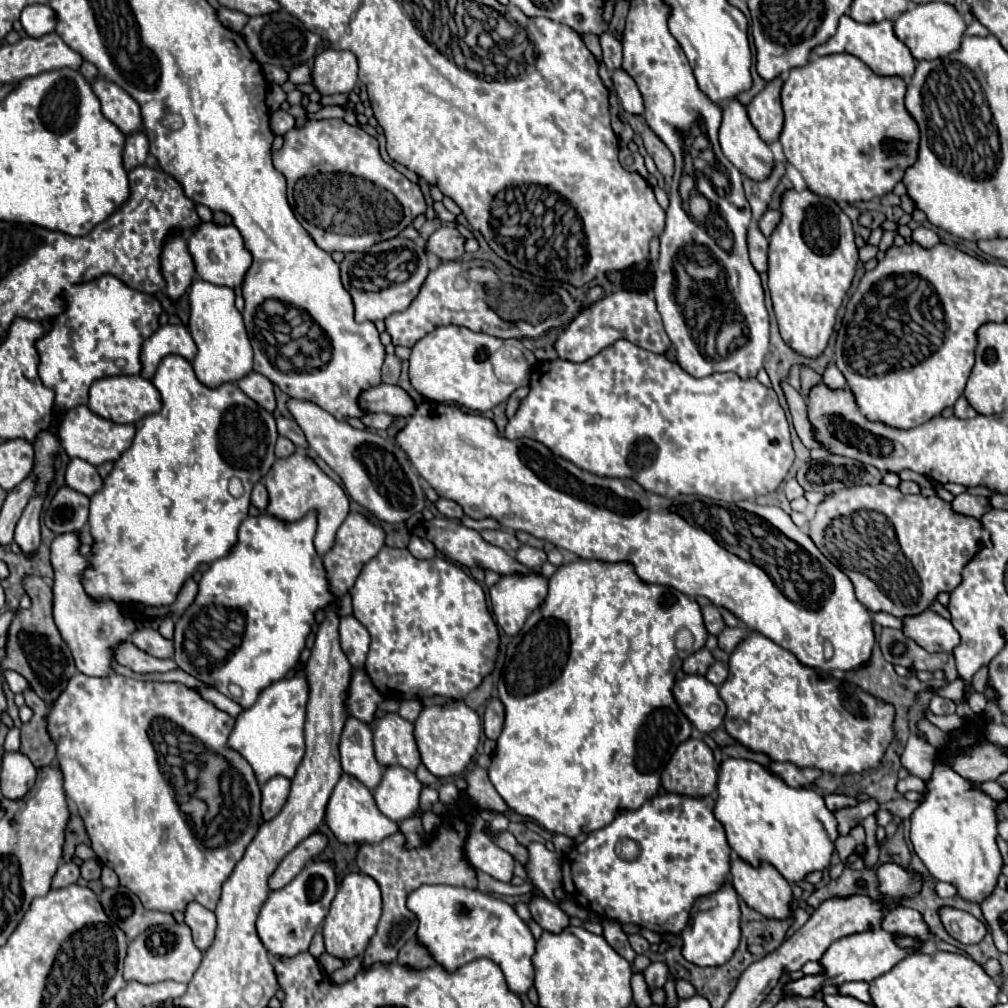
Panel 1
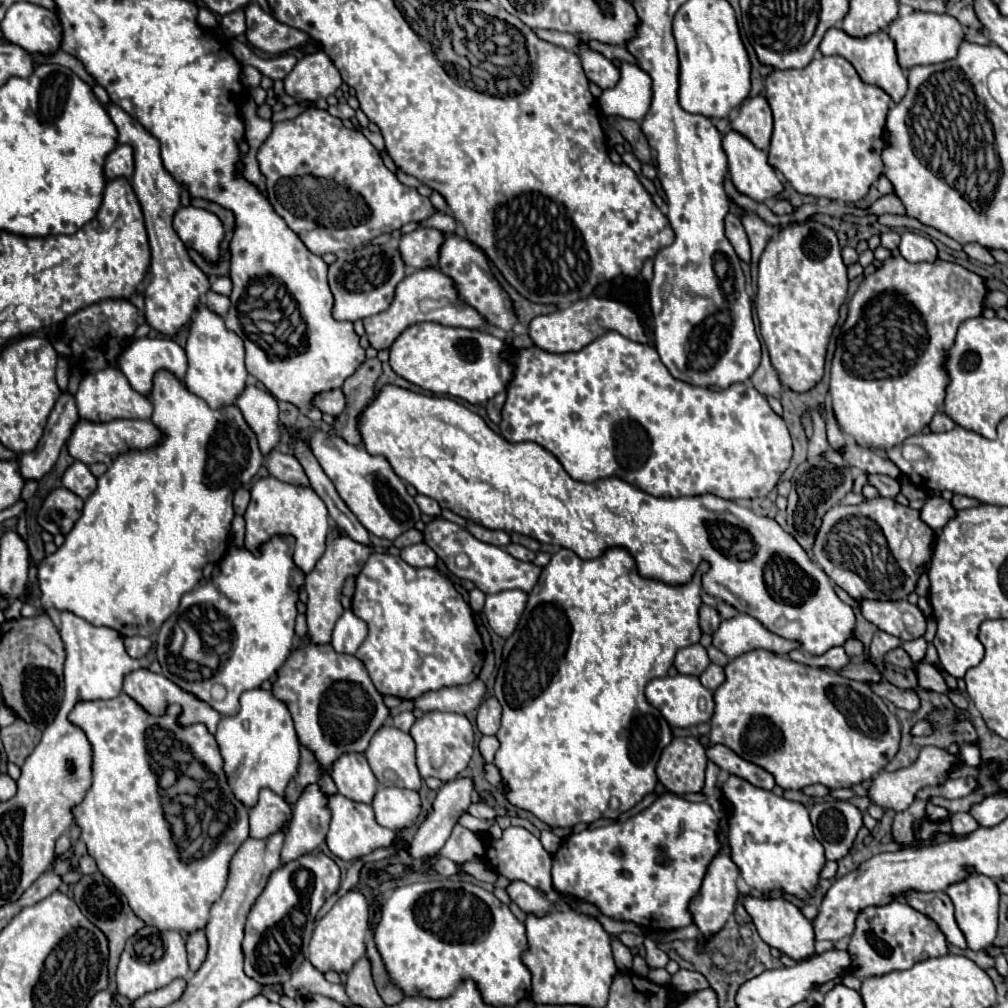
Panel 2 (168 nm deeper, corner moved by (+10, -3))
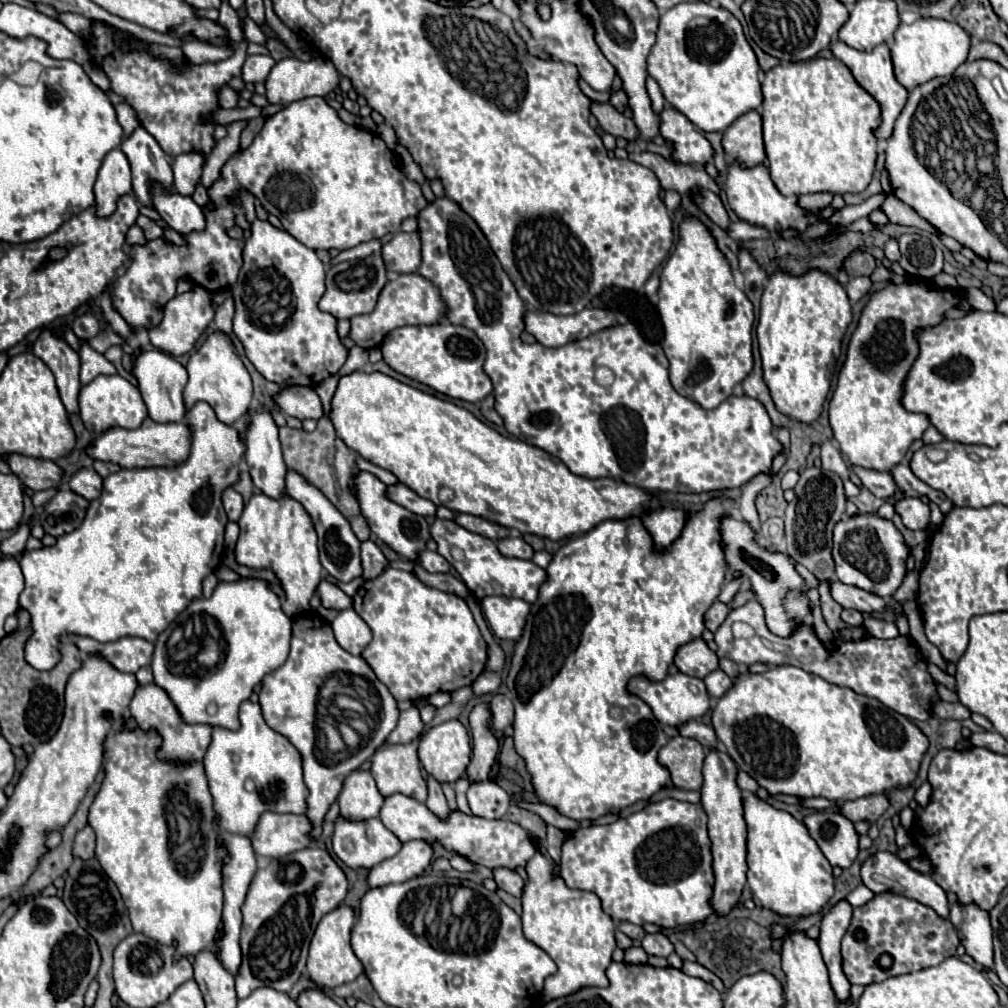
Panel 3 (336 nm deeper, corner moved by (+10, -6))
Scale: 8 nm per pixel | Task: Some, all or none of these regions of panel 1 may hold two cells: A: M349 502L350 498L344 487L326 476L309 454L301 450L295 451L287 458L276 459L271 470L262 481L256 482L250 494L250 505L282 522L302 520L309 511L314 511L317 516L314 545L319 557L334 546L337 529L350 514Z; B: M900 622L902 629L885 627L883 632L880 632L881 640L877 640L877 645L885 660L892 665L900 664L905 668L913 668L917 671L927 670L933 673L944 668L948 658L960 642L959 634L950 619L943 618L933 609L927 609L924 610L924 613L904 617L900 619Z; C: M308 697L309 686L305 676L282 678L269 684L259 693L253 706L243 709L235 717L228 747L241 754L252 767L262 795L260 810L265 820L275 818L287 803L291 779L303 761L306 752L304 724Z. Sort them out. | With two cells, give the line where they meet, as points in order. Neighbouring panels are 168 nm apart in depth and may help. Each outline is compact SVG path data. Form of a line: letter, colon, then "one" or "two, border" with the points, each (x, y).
A: two, border (262, 481), (267, 492), (267, 503), (264, 510)
B: two, border (902, 629), (908, 637), (930, 652), (951, 653)
C: two, border (290, 779), (283, 775), (274, 775), (260, 787)

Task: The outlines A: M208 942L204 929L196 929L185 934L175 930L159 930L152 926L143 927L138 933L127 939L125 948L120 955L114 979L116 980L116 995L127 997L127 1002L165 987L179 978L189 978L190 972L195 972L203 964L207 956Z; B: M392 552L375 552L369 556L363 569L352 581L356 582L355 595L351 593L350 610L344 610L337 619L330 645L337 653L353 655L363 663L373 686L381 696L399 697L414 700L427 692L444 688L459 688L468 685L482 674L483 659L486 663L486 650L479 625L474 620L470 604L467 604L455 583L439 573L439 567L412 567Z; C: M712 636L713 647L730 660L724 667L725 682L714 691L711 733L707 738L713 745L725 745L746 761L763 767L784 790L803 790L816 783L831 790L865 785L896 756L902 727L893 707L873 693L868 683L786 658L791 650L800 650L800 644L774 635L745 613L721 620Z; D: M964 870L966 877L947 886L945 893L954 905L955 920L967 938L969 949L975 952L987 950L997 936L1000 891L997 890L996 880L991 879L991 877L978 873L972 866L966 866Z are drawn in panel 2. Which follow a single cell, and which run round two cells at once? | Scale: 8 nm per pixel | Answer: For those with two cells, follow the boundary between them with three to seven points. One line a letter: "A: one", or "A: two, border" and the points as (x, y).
A: two, border (185, 935), (185, 950), (188, 967), (191, 971)
B: two, border (350, 610), (367, 627), (366, 636), (354, 652), (355, 655)
C: two, border (784, 655), (766, 648), (752, 648), (730, 660)
D: one

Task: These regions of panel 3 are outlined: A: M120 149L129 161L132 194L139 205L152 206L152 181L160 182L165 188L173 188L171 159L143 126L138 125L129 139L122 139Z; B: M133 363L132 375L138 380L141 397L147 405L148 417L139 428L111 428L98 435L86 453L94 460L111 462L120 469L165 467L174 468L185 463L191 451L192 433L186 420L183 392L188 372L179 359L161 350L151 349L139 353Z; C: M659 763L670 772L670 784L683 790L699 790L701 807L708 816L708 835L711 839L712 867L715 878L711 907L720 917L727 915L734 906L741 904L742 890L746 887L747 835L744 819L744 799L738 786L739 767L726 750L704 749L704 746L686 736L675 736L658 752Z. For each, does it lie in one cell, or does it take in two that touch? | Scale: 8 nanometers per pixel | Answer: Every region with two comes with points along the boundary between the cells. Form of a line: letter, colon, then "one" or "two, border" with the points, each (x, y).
A: one
B: two, border (148, 417), (160, 422), (179, 422), (185, 420)
C: two, border (707, 750), (701, 766), (703, 781), (700, 790)

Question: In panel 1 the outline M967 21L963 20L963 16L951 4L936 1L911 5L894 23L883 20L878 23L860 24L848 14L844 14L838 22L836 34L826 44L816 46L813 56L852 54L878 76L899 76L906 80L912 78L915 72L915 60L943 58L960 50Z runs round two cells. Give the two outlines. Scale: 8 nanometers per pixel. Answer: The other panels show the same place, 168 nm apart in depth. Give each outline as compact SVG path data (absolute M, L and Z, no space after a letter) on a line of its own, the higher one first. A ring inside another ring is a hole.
M936 1L913 4L894 20L894 32L909 48L914 60L934 60L961 49L967 21L967 19L963 20L963 16L951 4Z
M848 14L841 16L836 34L831 37L826 44L816 46L813 56L826 56L829 54L846 53L862 60L878 76L899 76L906 80L912 78L916 69L915 60L907 48L894 32L894 23L883 20L878 23L860 24L850 18Z

